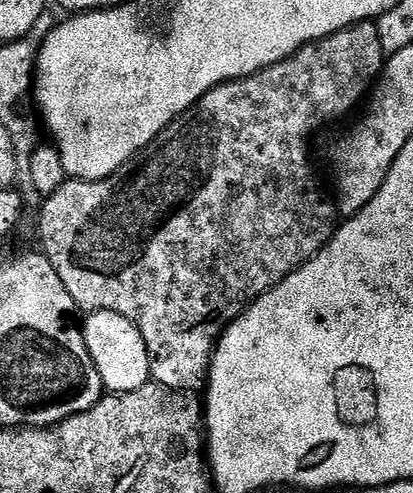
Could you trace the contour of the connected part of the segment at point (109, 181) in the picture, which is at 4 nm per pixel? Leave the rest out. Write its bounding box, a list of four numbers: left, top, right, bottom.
[40,21,386,392]

